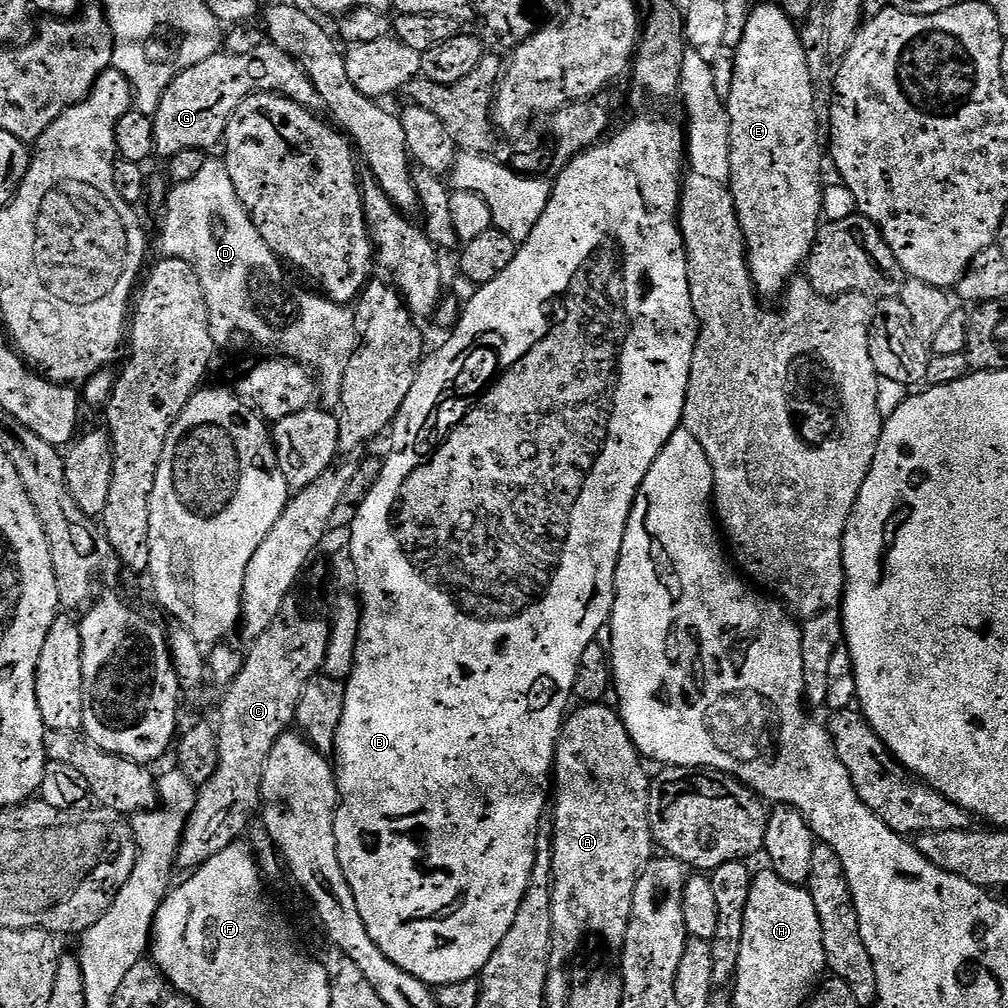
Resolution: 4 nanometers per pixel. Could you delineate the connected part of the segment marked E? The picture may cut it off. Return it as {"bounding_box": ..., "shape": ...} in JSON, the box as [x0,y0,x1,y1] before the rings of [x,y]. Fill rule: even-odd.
{"bounding_box":[726,3,826,297],"shape":[[[757,3],[751,9],[741,42],[734,49],[733,89],[726,102],[732,134],[730,191],[736,203],[740,228],[744,231],[752,281],[761,297],[779,297],[799,273],[796,271],[805,267],[822,223],[820,211],[824,208],[824,180],[820,175],[824,172],[826,156],[819,152],[820,116],[816,113],[816,84],[812,81],[808,52],[792,21],[795,19],[781,5],[780,8],[776,4]]]}

